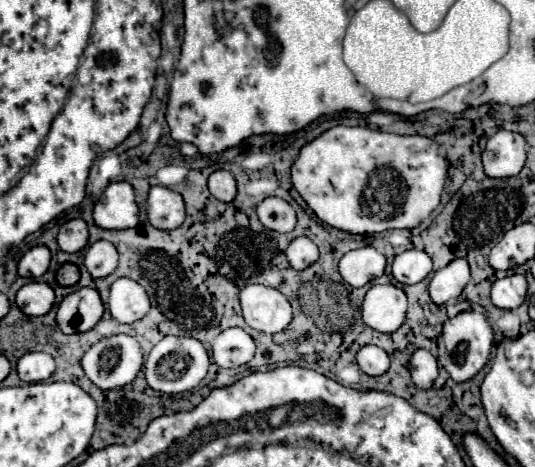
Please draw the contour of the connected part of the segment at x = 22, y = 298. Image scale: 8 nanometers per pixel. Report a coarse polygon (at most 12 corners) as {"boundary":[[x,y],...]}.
{"boundary":[[30,282],[16,294],[28,316],[44,316],[54,304],[54,290]]}

